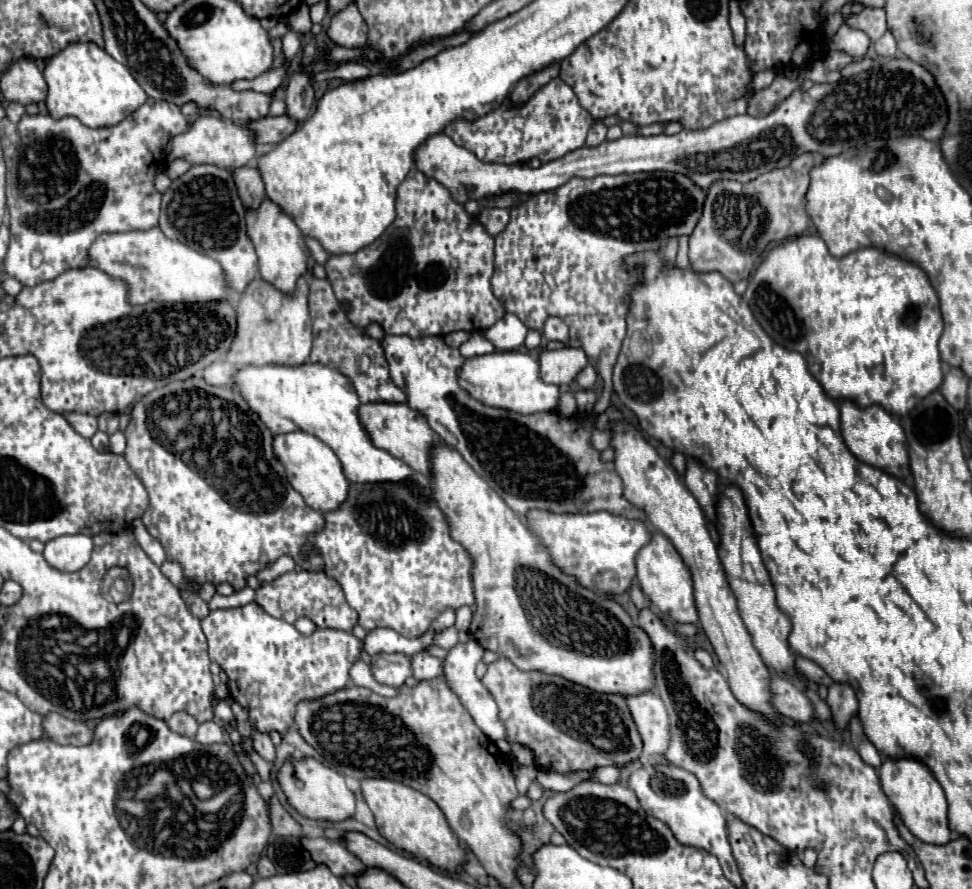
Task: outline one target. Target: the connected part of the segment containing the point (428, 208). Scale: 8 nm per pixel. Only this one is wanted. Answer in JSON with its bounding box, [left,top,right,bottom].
[324,167,506,337]

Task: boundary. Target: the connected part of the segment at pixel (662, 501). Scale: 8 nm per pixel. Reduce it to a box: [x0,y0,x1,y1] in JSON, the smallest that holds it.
[612,423,780,723]

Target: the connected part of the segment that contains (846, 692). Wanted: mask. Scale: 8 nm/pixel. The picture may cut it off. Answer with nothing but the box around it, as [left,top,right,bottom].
[826,683,858,729]

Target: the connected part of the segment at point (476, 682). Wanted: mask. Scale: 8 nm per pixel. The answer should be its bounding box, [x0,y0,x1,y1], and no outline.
[444,639,510,755]

